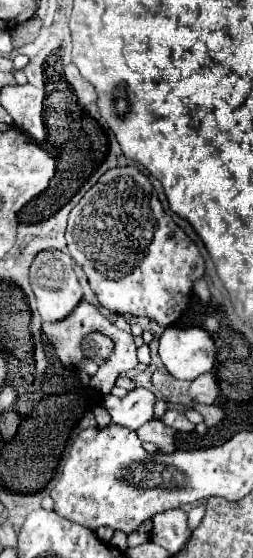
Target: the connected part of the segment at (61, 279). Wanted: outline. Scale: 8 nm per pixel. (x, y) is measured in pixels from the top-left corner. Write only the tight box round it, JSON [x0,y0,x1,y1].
[30,249,82,321]

